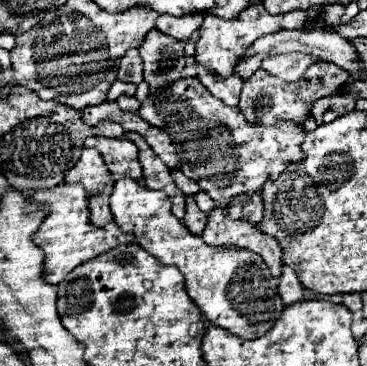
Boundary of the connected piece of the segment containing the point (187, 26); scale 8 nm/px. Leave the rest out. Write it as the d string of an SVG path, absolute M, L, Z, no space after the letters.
M158 16L156 28L176 40L188 40L192 36L194 30L198 30L202 26L204 16Z

